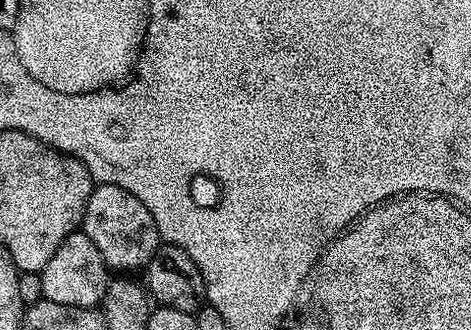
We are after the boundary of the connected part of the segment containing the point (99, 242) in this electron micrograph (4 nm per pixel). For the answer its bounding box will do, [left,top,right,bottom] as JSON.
[82,184,162,274]

